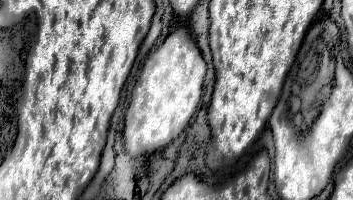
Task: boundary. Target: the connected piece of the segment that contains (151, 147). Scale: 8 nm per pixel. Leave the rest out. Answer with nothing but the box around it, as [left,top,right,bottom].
[125,27,205,157]

